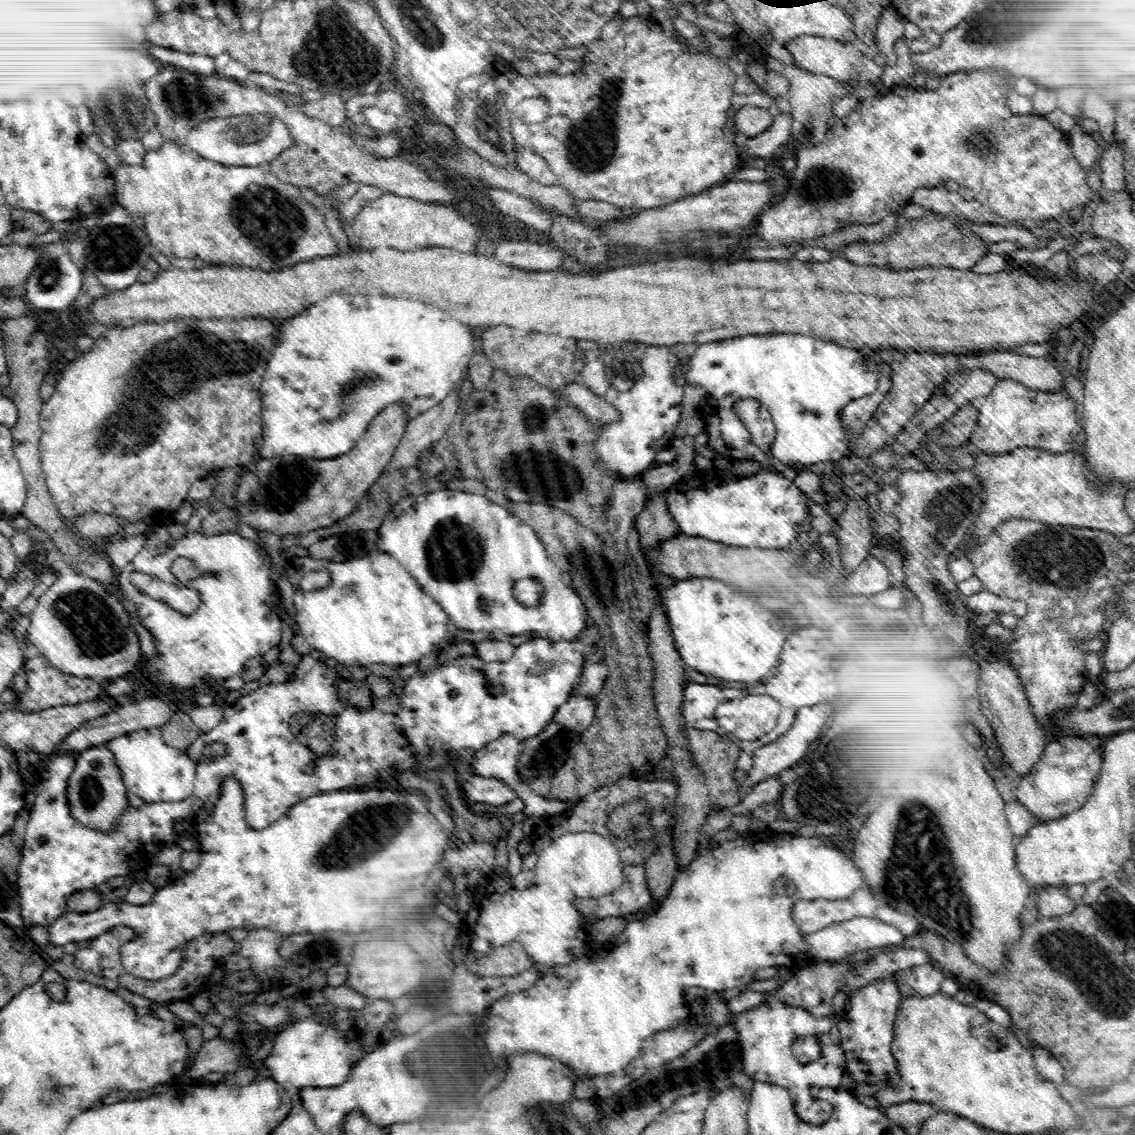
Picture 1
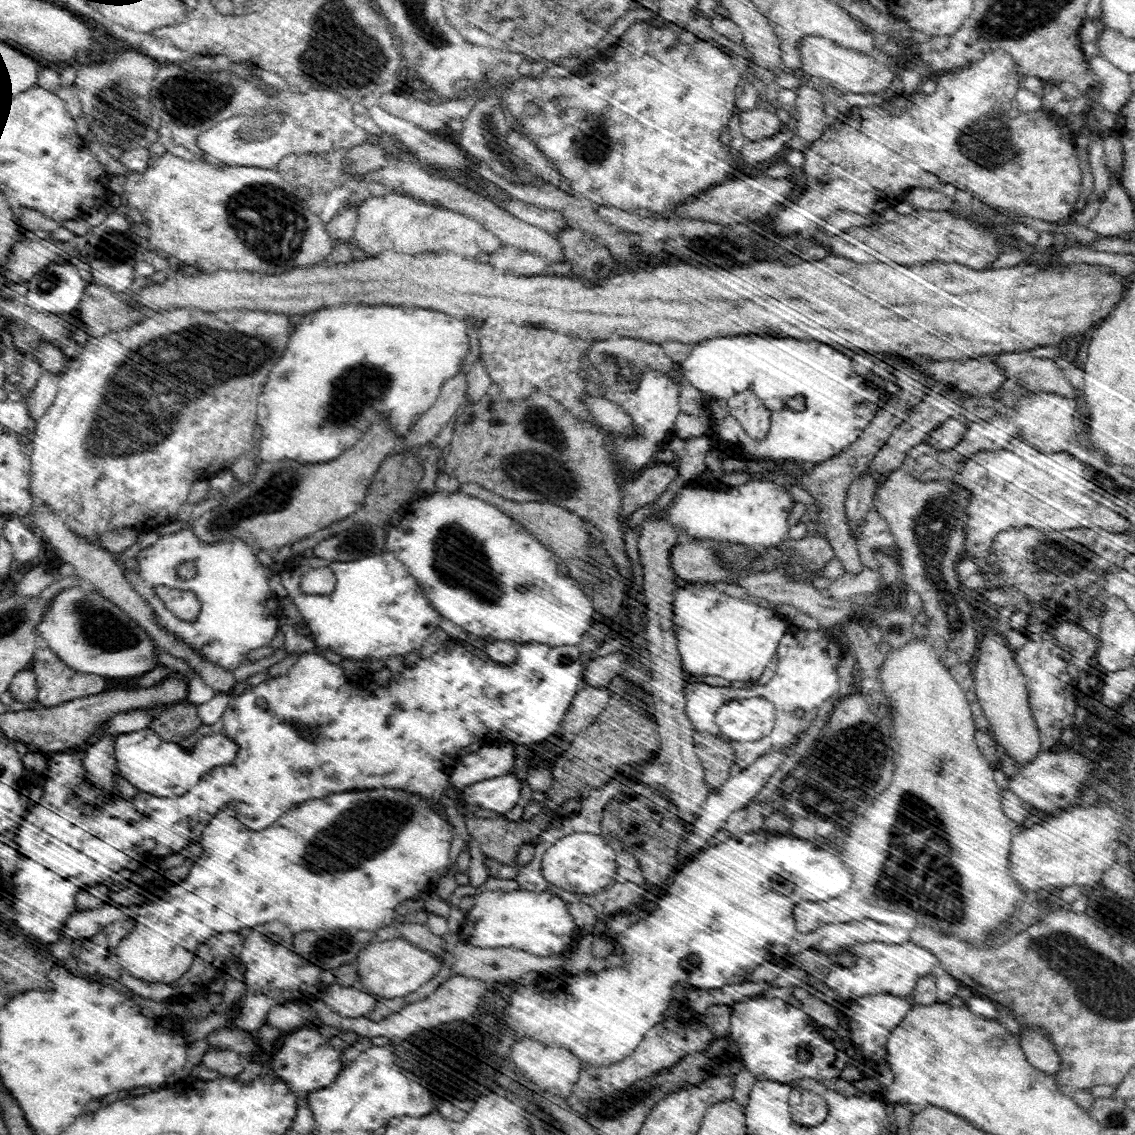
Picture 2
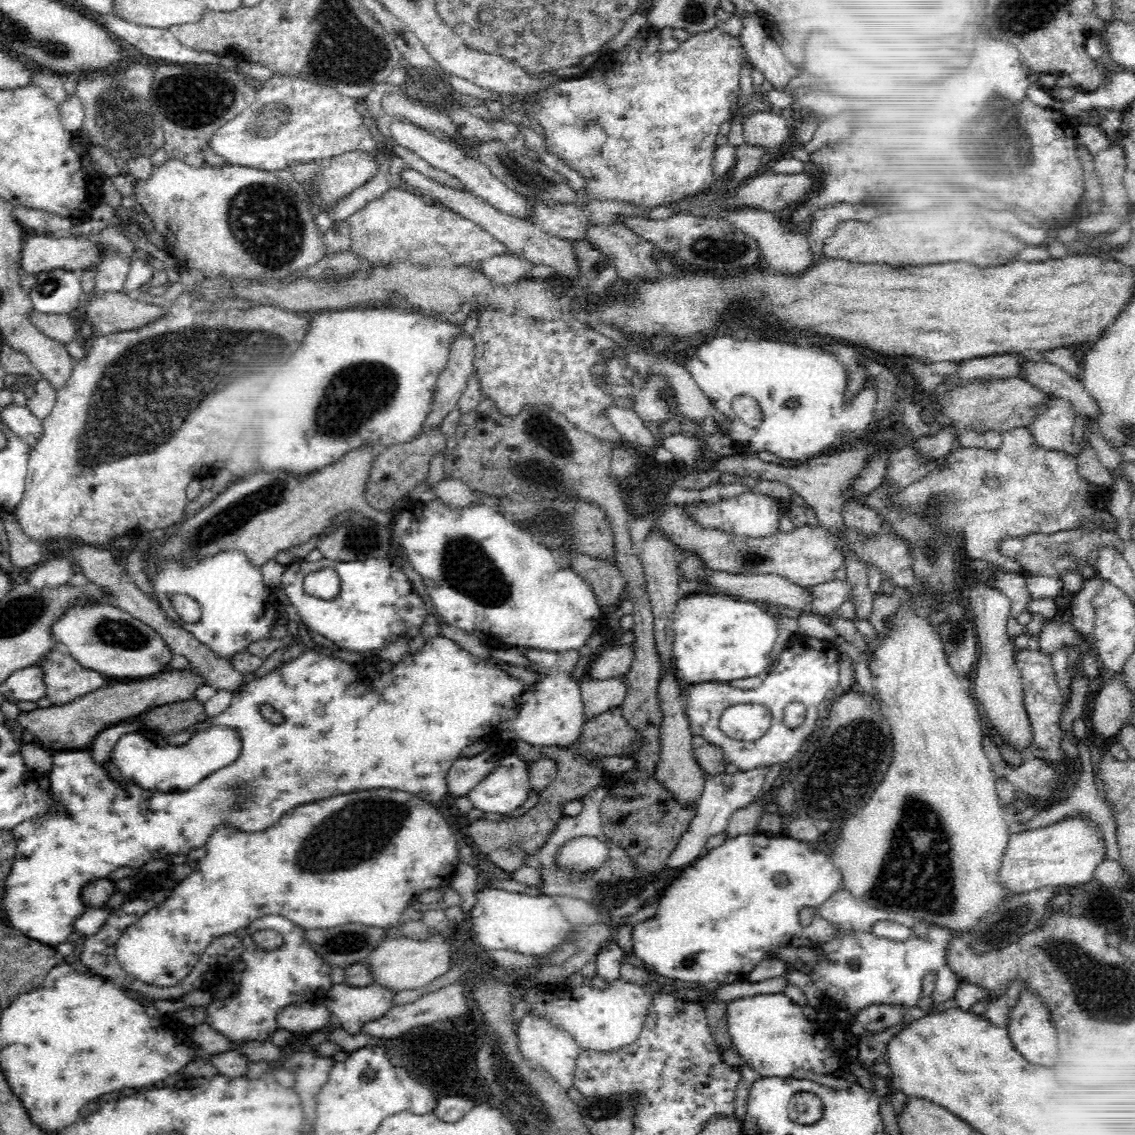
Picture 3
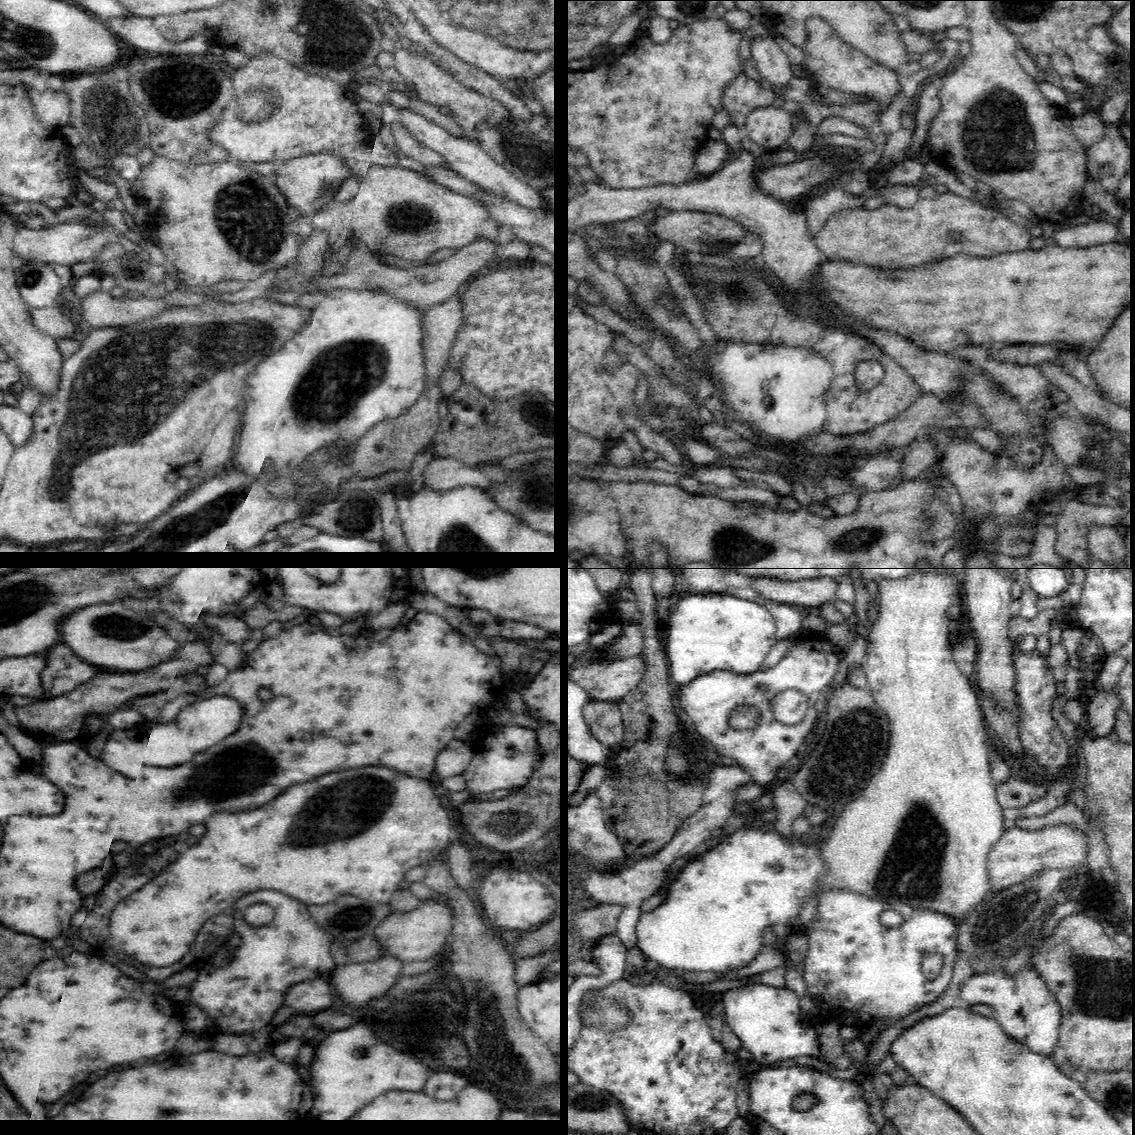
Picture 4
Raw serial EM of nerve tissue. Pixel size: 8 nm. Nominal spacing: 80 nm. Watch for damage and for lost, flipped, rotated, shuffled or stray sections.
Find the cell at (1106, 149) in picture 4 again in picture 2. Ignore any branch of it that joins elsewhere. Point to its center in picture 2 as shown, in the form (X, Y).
(1117, 217)

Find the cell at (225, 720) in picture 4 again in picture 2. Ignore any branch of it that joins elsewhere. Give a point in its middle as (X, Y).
(163, 770)

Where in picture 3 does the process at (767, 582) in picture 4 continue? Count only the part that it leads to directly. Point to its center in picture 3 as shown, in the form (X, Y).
(827, 597)

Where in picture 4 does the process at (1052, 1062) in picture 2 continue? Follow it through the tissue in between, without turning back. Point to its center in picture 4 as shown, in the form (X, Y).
(1024, 1006)

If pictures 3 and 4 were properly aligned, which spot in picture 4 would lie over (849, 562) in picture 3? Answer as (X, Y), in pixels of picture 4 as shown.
(847, 555)

